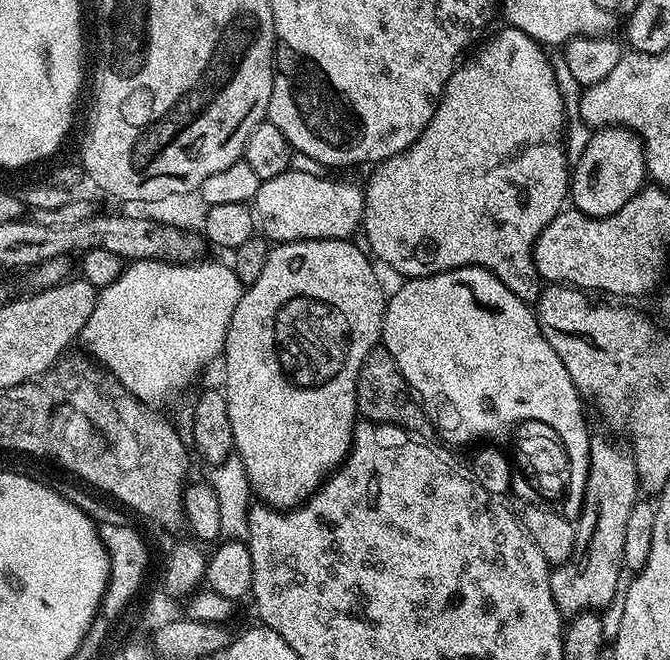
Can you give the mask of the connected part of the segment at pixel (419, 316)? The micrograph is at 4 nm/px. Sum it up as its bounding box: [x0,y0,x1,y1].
[380,268,593,518]

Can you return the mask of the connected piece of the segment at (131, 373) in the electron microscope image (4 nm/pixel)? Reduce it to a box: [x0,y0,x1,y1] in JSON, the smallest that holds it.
[78,260,242,410]

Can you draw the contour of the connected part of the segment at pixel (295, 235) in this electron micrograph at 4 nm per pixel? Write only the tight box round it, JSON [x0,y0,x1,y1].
[254,170,364,241]

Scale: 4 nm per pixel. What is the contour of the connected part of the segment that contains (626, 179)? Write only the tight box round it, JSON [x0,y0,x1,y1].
[570,126,645,216]

